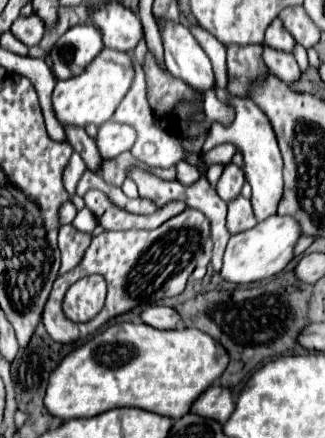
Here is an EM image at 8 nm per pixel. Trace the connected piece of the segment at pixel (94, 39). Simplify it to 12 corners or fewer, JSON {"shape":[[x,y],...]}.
{"shape":[[78,24],[50,50],[56,80],[78,76],[104,48]]}

